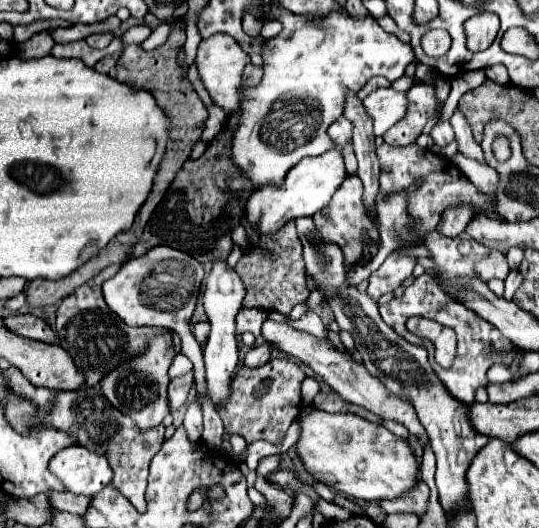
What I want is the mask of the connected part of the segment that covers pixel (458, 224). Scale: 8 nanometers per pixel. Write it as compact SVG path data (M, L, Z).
M448 207L448 211L444 211L444 217L438 223L440 233L448 235L448 237L456 237L464 231L466 223L476 215L474 207Z

